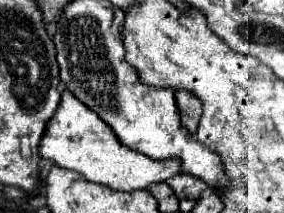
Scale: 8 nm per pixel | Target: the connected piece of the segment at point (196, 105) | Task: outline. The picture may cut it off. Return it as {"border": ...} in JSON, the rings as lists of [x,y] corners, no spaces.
{"border":[[[176,90],[176,102],[178,102],[182,126],[186,126],[190,134],[194,134],[202,116],[202,102],[188,90]]]}

